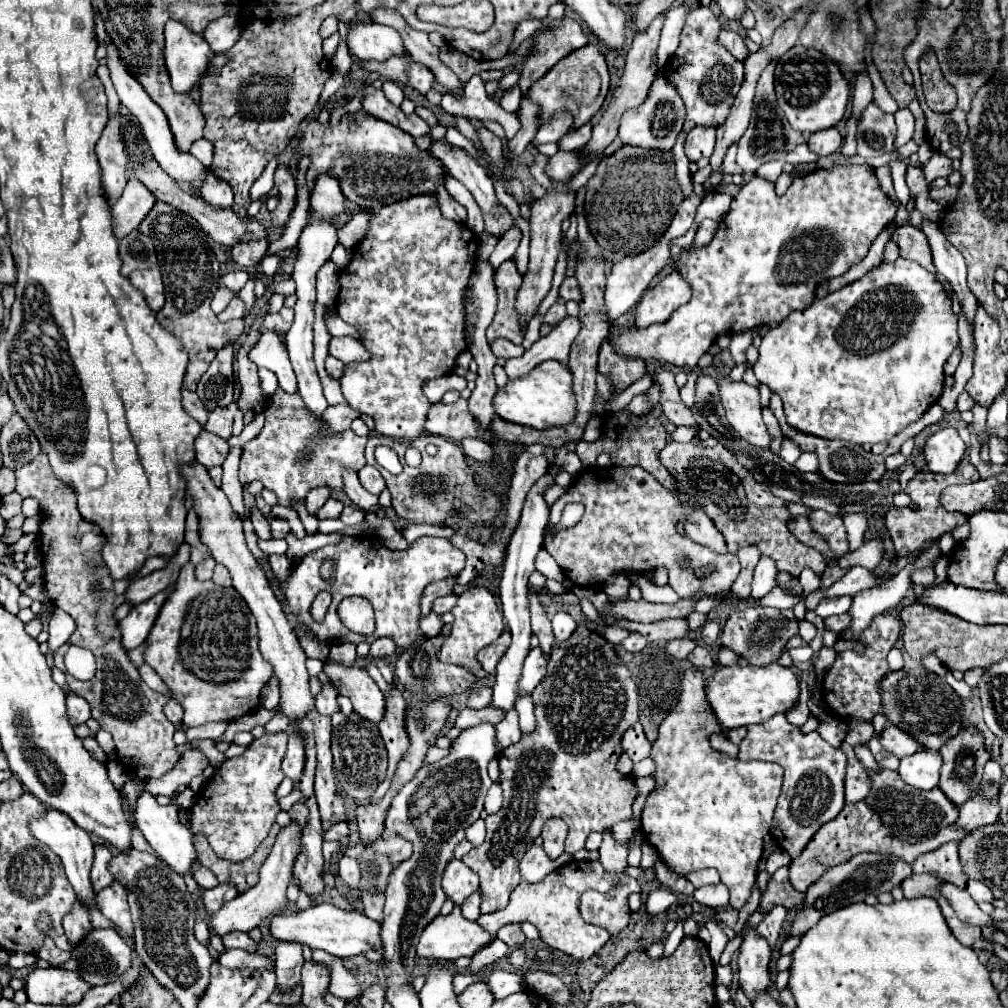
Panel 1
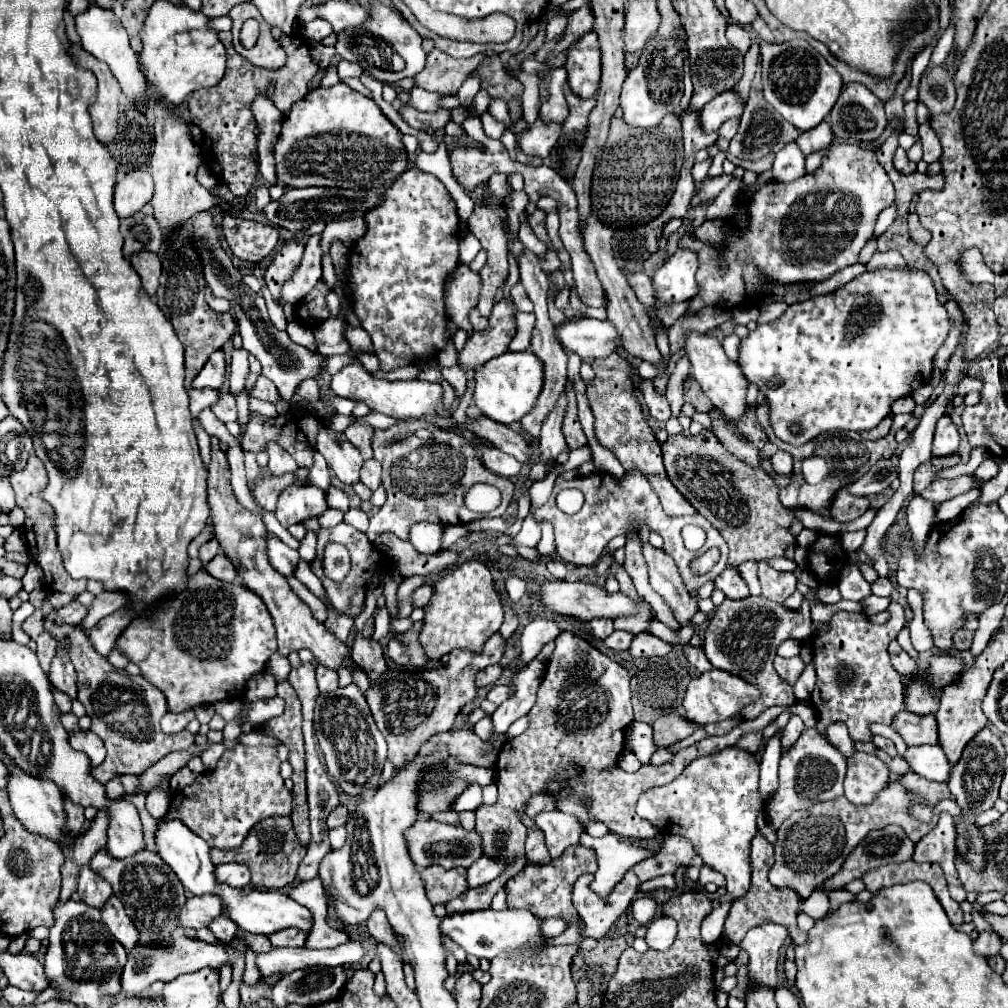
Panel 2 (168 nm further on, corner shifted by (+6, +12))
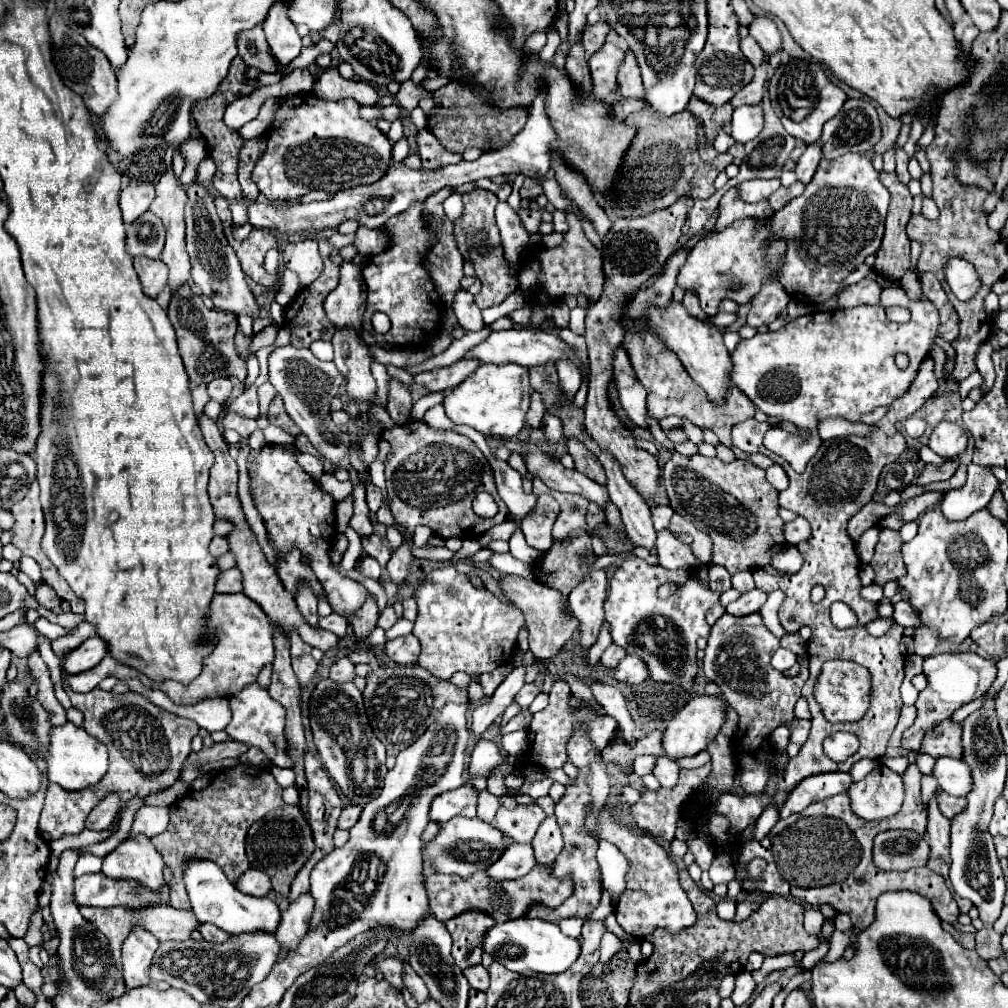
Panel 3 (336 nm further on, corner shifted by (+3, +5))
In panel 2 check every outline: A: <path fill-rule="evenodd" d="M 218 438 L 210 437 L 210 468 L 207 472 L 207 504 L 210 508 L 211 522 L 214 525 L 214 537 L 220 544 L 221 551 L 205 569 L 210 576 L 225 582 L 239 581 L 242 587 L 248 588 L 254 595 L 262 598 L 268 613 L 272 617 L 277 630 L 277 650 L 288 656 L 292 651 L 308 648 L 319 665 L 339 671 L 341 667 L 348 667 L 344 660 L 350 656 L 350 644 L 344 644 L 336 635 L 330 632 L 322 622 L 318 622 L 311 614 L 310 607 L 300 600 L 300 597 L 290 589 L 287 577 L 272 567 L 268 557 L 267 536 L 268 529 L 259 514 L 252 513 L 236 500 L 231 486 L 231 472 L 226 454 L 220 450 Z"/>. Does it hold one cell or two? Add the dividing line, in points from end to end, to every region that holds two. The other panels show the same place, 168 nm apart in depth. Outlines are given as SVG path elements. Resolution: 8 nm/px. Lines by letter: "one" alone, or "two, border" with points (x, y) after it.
A: two, border (222, 550), (223, 554), (233, 564), (238, 579)

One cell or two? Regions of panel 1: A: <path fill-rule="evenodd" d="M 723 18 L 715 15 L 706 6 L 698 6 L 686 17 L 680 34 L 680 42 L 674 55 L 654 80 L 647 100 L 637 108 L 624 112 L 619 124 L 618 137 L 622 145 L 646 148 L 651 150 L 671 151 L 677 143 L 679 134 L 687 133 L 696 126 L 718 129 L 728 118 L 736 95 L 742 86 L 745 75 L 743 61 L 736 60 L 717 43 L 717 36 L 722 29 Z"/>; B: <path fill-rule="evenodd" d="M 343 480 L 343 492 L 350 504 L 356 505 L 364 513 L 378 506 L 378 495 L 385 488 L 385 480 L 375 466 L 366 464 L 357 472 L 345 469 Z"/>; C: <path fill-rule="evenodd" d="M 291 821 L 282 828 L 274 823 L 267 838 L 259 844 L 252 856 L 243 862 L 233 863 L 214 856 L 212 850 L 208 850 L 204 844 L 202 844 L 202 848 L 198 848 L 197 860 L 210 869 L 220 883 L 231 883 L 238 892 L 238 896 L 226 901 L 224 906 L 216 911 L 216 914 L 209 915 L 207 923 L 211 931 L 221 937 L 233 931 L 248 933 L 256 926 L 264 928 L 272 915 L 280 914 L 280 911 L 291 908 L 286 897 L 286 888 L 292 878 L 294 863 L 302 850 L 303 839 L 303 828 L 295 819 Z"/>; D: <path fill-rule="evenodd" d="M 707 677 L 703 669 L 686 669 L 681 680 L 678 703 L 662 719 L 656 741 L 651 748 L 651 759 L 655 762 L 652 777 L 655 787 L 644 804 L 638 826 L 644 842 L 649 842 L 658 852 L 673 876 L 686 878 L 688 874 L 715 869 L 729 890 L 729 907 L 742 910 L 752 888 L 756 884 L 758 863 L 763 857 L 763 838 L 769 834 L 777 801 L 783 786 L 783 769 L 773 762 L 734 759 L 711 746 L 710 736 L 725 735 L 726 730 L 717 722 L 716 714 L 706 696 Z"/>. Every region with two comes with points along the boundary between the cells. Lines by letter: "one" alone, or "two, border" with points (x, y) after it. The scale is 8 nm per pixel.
A: two, border (659, 73), (674, 86), (683, 103), (685, 115), (681, 132)
B: two, border (357, 472), (359, 483), (377, 495)
C: two, border (281, 828), (276, 834), (267, 856), (258, 868), (257, 881), (238, 894)
D: one

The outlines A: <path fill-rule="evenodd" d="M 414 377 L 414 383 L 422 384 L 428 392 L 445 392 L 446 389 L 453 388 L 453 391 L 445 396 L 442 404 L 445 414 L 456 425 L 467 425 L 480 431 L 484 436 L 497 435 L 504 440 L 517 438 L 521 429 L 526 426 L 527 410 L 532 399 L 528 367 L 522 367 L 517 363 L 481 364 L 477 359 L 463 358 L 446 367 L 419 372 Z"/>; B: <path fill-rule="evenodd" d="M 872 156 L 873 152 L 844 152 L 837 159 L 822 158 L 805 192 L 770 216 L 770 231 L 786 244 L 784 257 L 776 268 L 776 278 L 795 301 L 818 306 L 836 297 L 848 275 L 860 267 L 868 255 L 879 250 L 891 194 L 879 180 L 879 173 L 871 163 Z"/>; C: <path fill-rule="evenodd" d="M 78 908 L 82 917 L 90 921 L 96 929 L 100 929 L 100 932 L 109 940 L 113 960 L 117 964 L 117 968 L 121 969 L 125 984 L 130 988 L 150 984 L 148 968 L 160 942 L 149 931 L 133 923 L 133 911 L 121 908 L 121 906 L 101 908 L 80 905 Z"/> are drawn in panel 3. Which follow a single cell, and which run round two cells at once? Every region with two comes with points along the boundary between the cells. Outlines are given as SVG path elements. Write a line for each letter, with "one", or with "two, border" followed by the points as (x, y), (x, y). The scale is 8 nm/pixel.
A: two, border (480, 363), (474, 371), (453, 388)
B: one
C: two, border (133, 923), (122, 938), (119, 961), (121, 968)

